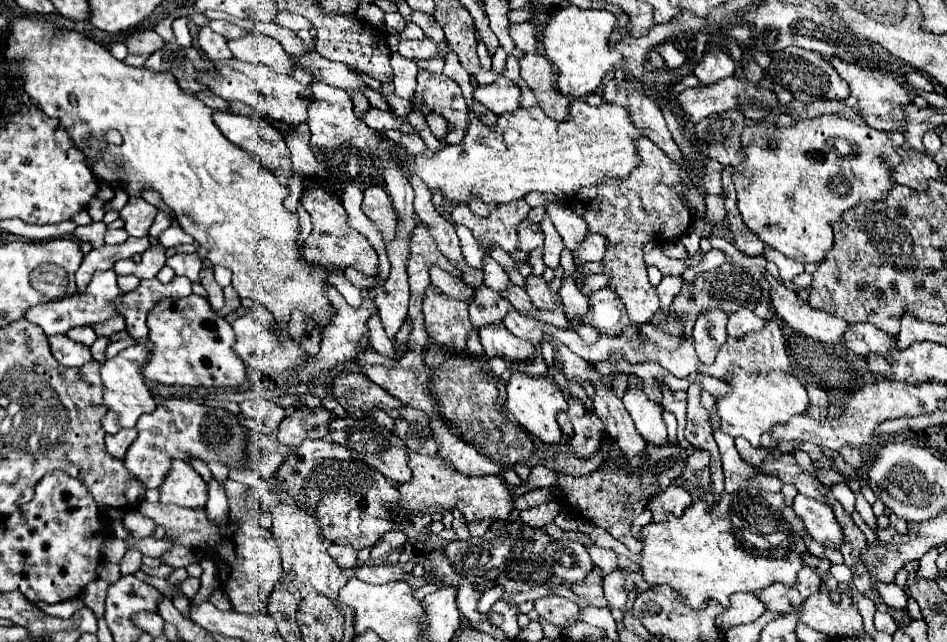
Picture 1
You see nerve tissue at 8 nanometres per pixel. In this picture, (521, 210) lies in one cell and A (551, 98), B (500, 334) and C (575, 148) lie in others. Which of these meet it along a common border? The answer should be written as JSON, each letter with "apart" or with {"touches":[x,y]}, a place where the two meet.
{"A":"apart","B":"apart","C":{"touches":[510,201]}}

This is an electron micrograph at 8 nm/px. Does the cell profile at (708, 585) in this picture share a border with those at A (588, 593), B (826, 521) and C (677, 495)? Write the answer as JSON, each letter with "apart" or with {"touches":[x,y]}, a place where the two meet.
{"A":"apart","B":{"touches":[799,519]},"C":{"touches":[674,516]}}

